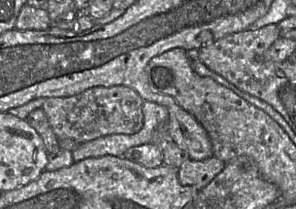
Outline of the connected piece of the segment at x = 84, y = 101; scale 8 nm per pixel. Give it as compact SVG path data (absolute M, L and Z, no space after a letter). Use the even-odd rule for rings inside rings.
M123 85L93 87L70 97L47 98L42 110L60 139L72 139L83 144L112 134L134 134L143 126L144 99L132 88Z

